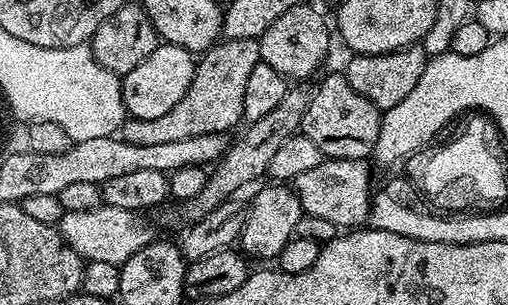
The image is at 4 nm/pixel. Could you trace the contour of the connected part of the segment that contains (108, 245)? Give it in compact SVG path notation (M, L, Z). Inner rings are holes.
M103 204L96 211L63 212L56 228L64 243L68 243L68 247L72 247L83 262L112 263L121 267L125 261L132 259L132 255L136 255L136 251L155 240L153 227L142 217L145 216Z

